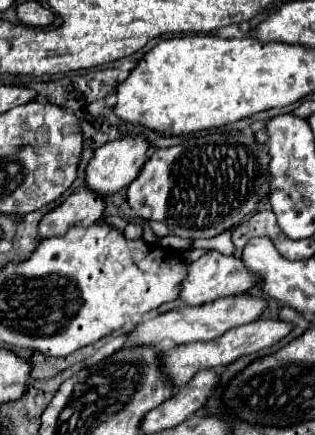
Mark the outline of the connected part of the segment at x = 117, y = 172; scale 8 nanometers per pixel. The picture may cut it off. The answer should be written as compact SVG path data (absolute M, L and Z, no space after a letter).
M124 135L118 137L118 141L110 141L102 145L102 149L96 149L88 169L86 169L86 185L88 189L94 189L96 193L102 193L104 197L120 191L122 187L128 187L142 171L144 163L150 159L150 143L144 135Z

